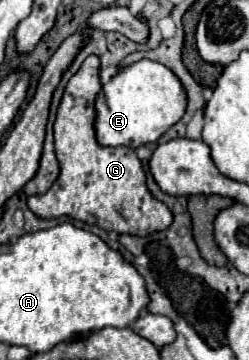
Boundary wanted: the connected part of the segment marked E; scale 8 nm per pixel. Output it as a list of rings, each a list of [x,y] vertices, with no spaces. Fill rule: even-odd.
[[[139,60],[123,68],[103,86],[97,102],[97,140],[103,146],[137,148],[159,140],[173,124],[181,120],[187,108],[187,94],[181,80],[163,64]]]

